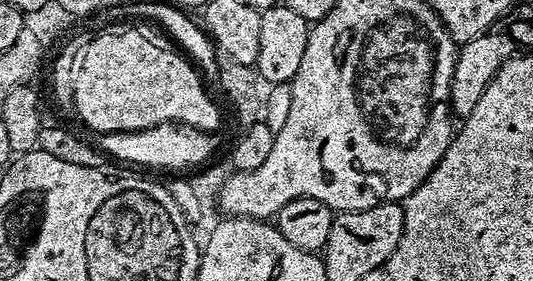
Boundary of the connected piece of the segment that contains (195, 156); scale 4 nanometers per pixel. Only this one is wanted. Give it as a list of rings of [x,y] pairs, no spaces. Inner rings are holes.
[[[180,122],[171,124],[156,124],[155,127],[143,128],[135,132],[98,133],[94,137],[94,145],[98,151],[113,157],[155,168],[169,168],[171,172],[179,172],[191,166],[197,166],[207,161],[221,144],[220,133],[195,127],[187,127]]]

